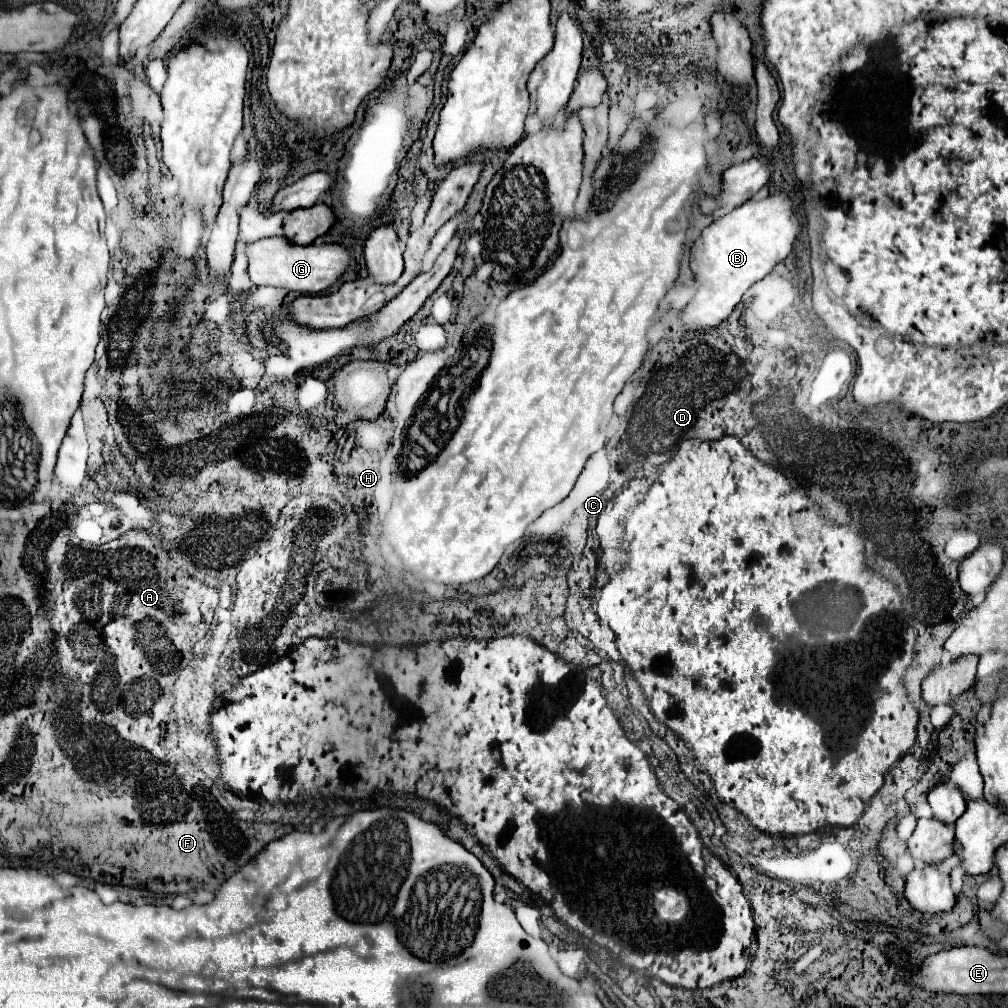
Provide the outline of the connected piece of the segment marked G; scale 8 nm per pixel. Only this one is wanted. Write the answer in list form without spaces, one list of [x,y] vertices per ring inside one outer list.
[[[285,236],[263,238],[247,246],[249,258],[249,276],[253,284],[279,286],[287,290],[295,290],[301,294],[319,294],[333,284],[351,268],[353,258],[351,252],[343,244],[309,244],[299,246]]]

